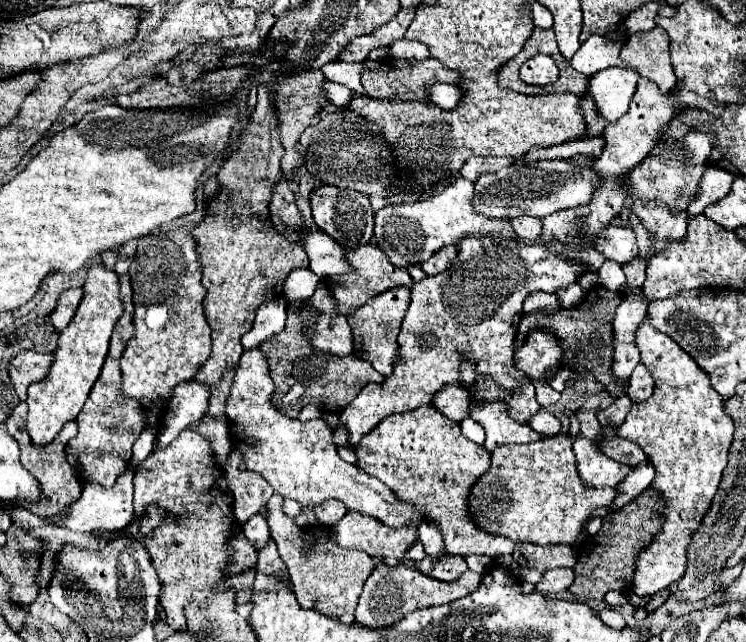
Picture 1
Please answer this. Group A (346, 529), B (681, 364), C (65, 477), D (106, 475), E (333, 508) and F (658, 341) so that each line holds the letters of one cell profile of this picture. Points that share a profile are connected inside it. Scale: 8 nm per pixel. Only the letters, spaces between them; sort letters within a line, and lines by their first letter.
A
B F
C
D
E

